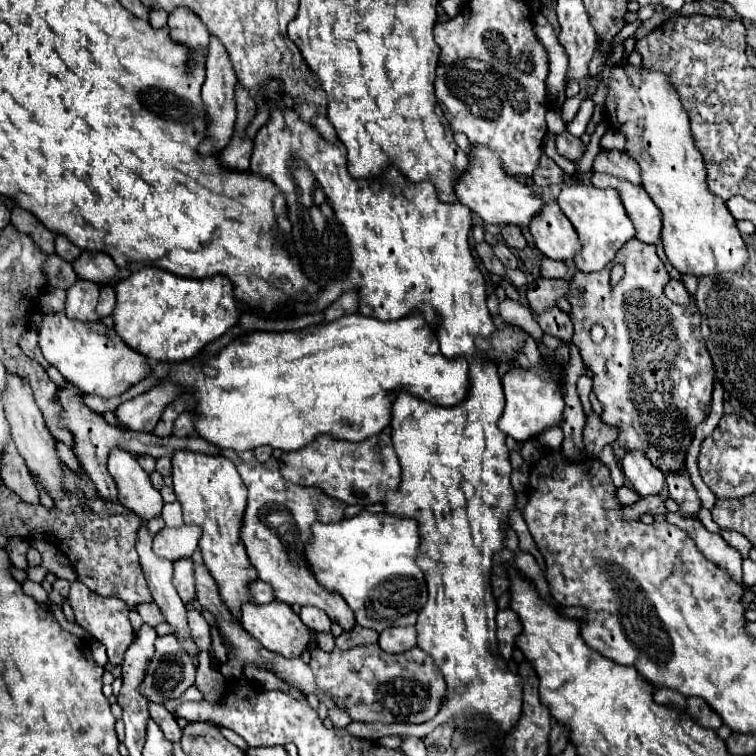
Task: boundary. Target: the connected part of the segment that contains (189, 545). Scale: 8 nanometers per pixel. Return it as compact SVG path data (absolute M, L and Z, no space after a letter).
M181 526L181 528L163 528L153 538L153 550L157 556L177 562L181 558L191 558L201 538L201 530L197 526Z

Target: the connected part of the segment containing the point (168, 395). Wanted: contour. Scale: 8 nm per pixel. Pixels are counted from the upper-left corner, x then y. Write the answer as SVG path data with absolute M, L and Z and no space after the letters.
M169 382L153 386L149 392L139 394L129 402L123 402L115 410L115 416L119 424L123 424L129 430L151 432L159 422L163 410L167 408L167 404L171 404L179 394L181 394L179 386L173 386Z

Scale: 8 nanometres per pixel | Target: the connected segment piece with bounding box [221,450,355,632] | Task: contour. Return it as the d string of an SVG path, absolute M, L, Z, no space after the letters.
M223 450L223 456L227 456L231 462L235 462L241 480L249 484L249 502L243 518L241 538L247 548L247 556L251 564L257 568L259 580L269 582L275 590L275 596L279 602L285 604L301 604L301 606L315 606L327 612L331 622L337 622L343 632L353 630L355 618L349 606L337 596L329 594L323 586L317 584L313 574L307 568L305 562L305 544L311 540L309 526L313 522L339 522L343 520L345 504L325 496L319 488L307 488L297 486L285 480L279 472L279 462L275 458L269 458L265 464L257 462L253 452L233 452Z

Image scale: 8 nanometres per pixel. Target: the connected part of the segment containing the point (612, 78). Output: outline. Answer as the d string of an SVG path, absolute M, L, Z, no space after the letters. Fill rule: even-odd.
M605 52L601 70L601 82L609 90L605 98L607 120L615 130L627 136L627 154L641 166L641 186L661 210L661 242L669 262L681 274L687 272L697 278L743 270L747 262L745 242L725 202L709 194L705 186L705 164L701 152L695 150L689 118L677 90L665 74L643 70L629 62L613 66L609 64L609 56L611 54ZM633 126L641 128L639 150L629 146L633 142Z

